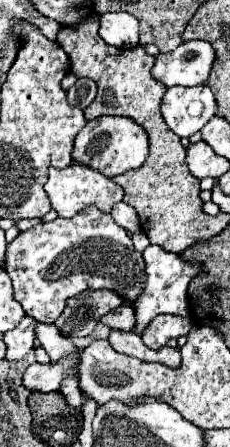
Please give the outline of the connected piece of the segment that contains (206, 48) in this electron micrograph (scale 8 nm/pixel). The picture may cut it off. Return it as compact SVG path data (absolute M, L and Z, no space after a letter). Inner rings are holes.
M206 40L182 42L168 54L158 54L154 78L166 86L204 86L214 68L214 48Z

